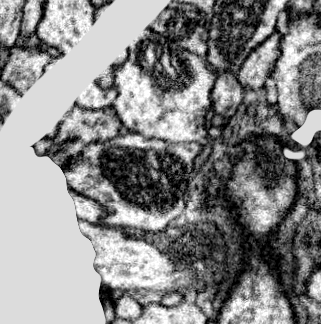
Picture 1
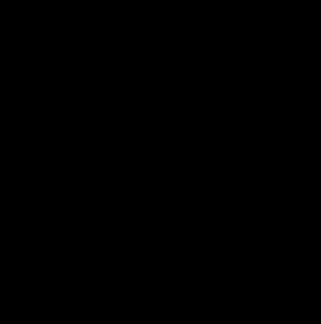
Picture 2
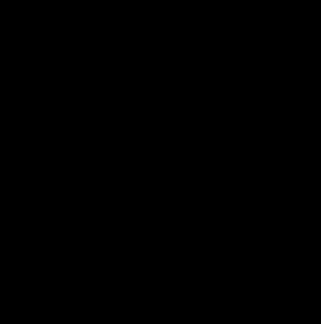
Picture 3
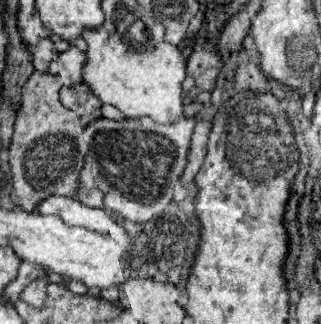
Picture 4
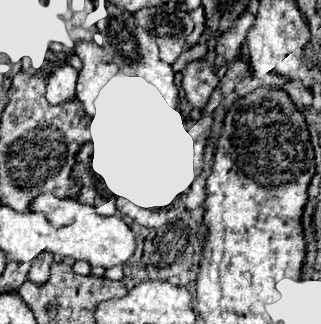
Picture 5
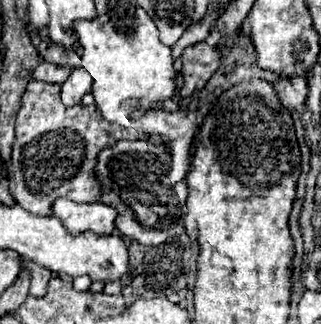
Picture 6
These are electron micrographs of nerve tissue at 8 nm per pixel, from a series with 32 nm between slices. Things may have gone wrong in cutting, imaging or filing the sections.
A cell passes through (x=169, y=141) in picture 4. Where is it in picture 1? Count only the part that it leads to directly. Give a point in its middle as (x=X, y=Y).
(x=151, y=181)

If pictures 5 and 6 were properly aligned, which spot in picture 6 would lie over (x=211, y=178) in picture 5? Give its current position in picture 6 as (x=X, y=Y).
(x=195, y=175)

